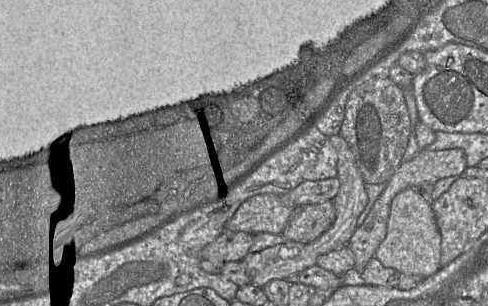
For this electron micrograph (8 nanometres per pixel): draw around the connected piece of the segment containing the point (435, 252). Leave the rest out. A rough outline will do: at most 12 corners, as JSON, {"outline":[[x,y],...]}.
{"outline":[[413,187],[392,200],[375,256],[421,278],[441,268],[432,203]]}

